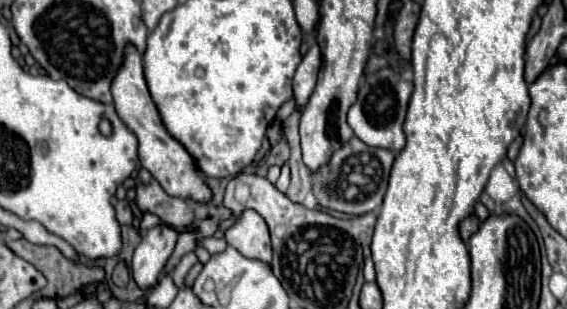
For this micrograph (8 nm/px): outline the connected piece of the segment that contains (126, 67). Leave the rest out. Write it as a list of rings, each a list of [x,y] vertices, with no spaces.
[[[127,45],[123,51],[123,63],[119,65],[113,81],[111,81],[111,93],[113,93],[113,105],[117,115],[123,119],[123,123],[135,133],[139,141],[139,159],[141,165],[161,183],[161,187],[169,195],[177,195],[183,199],[193,199],[193,201],[209,201],[211,191],[203,181],[201,171],[193,167],[193,159],[189,159],[189,153],[177,143],[163,127],[159,111],[149,95],[145,77],[143,77],[143,65],[141,65],[141,53],[133,47]]]

